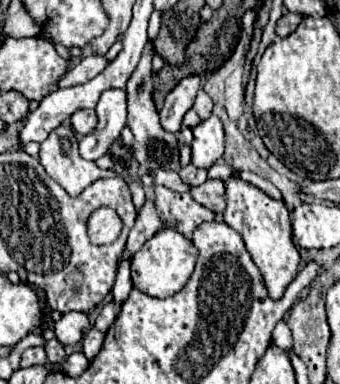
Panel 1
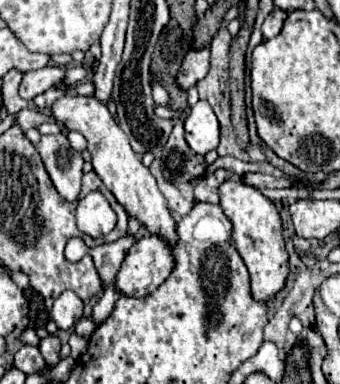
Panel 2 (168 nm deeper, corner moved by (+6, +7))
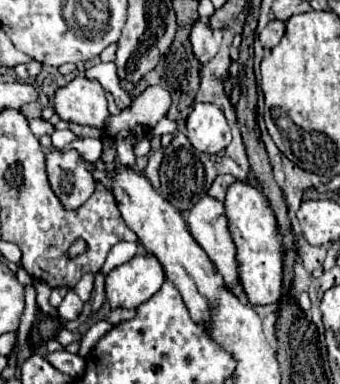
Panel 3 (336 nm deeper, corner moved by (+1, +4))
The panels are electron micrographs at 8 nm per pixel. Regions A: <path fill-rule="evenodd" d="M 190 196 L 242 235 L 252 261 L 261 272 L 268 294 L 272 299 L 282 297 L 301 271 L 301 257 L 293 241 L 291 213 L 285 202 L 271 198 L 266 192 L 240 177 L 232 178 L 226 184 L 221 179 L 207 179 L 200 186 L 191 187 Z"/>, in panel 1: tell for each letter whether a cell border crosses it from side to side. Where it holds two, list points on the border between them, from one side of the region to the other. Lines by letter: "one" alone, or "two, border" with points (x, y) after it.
A: two, border (225, 184), (226, 203), (221, 217)

